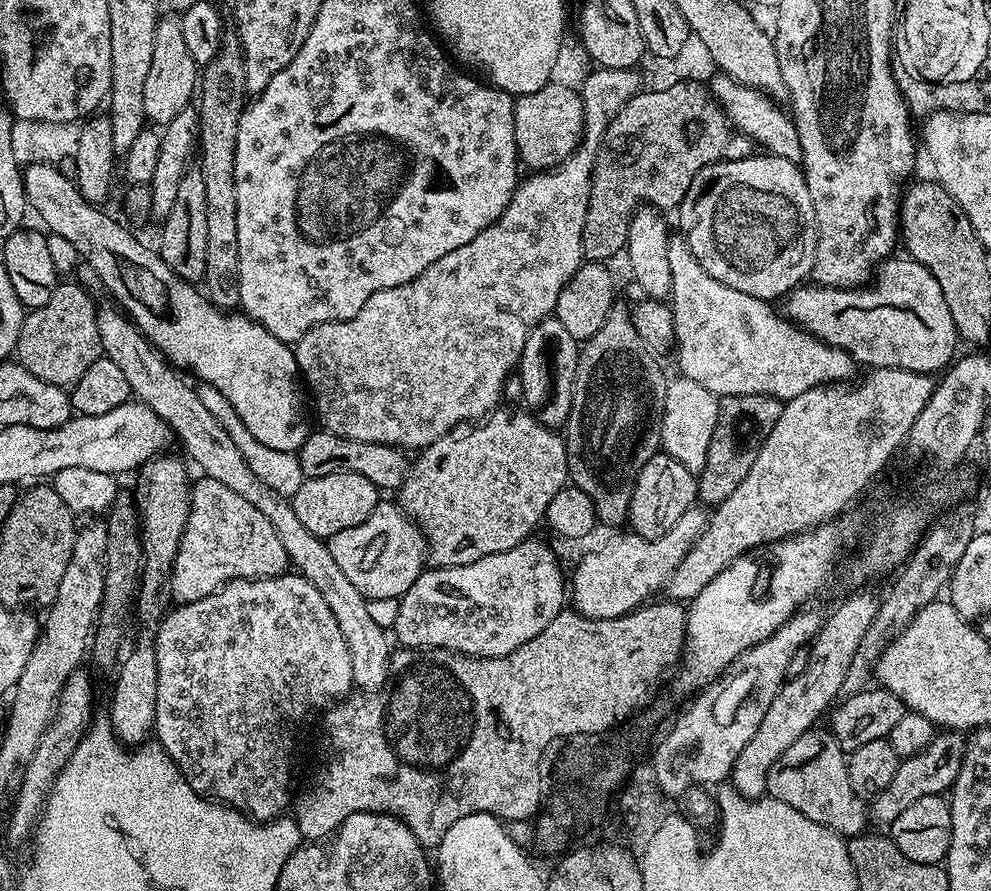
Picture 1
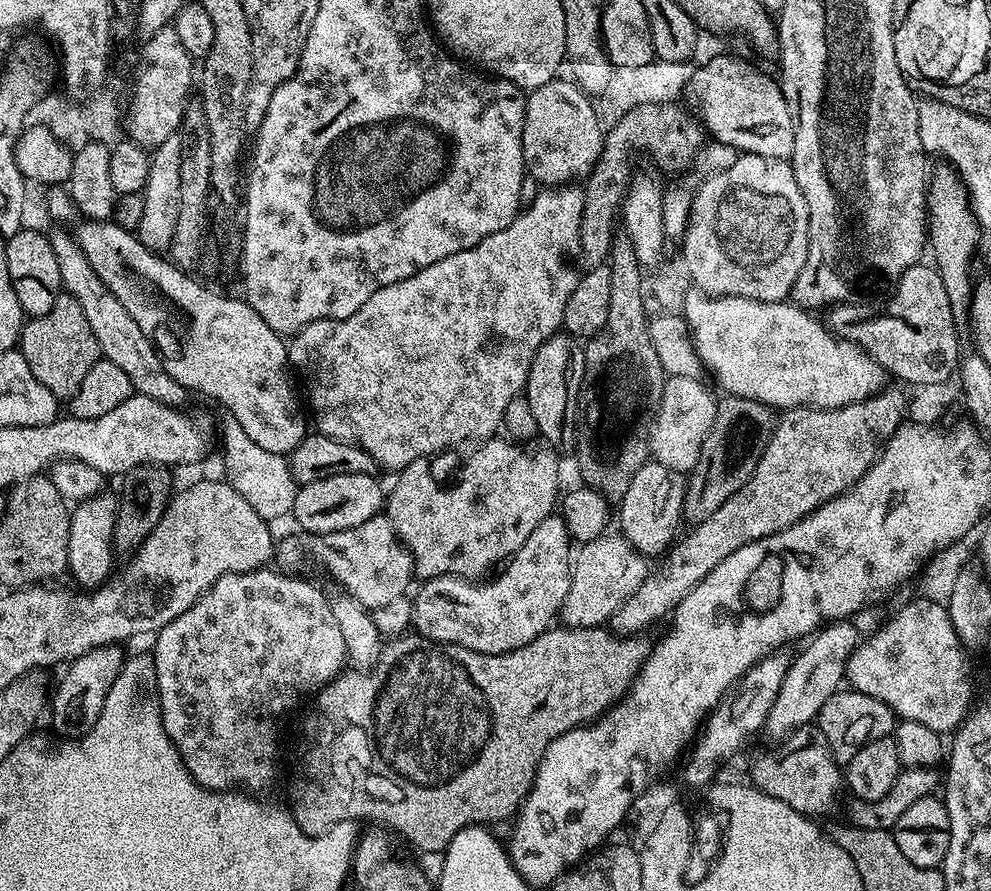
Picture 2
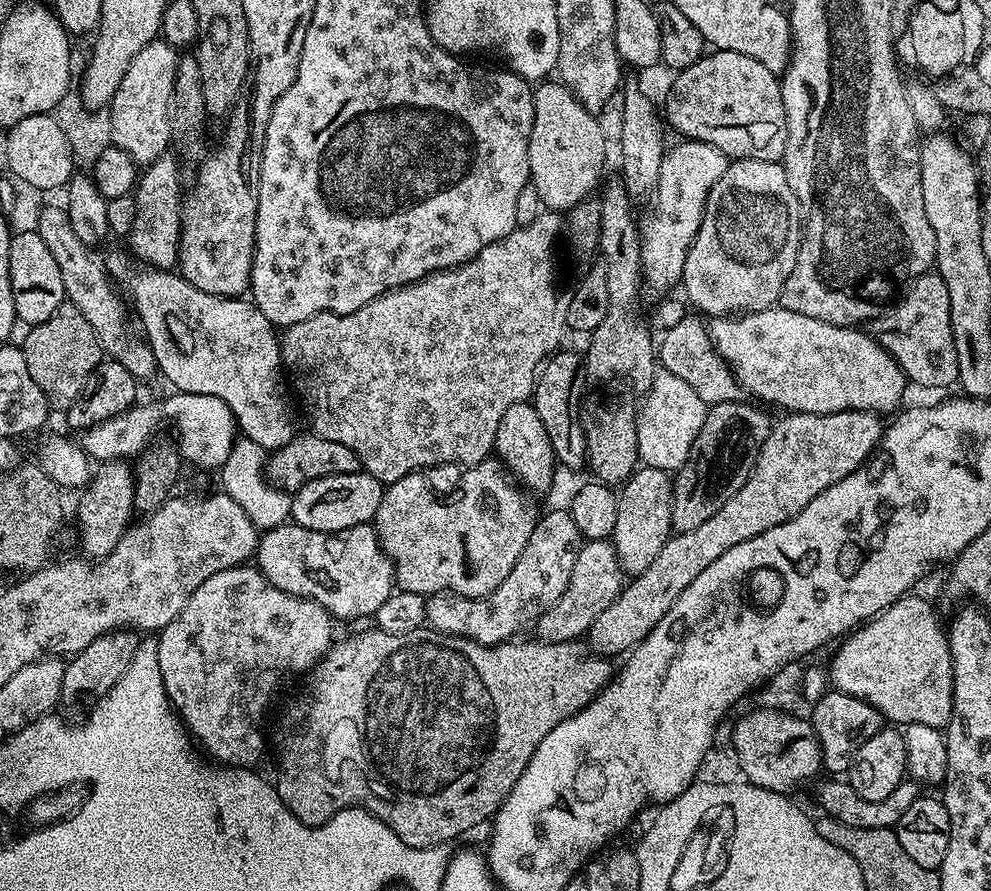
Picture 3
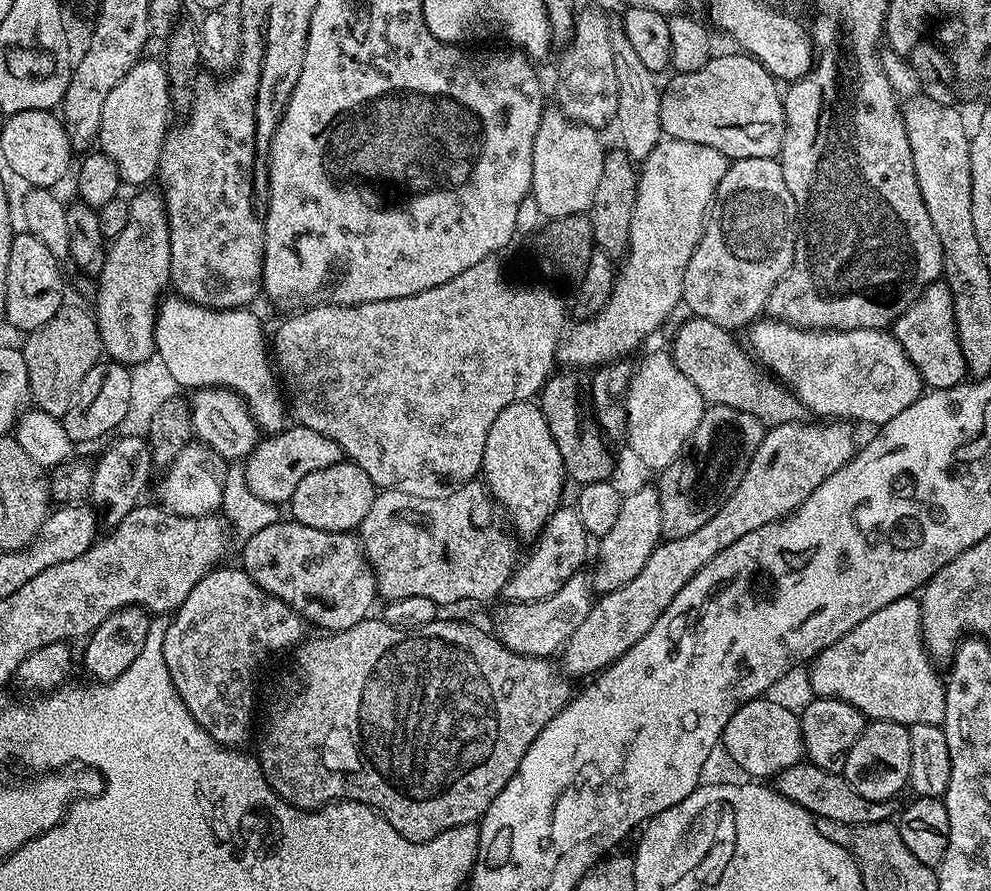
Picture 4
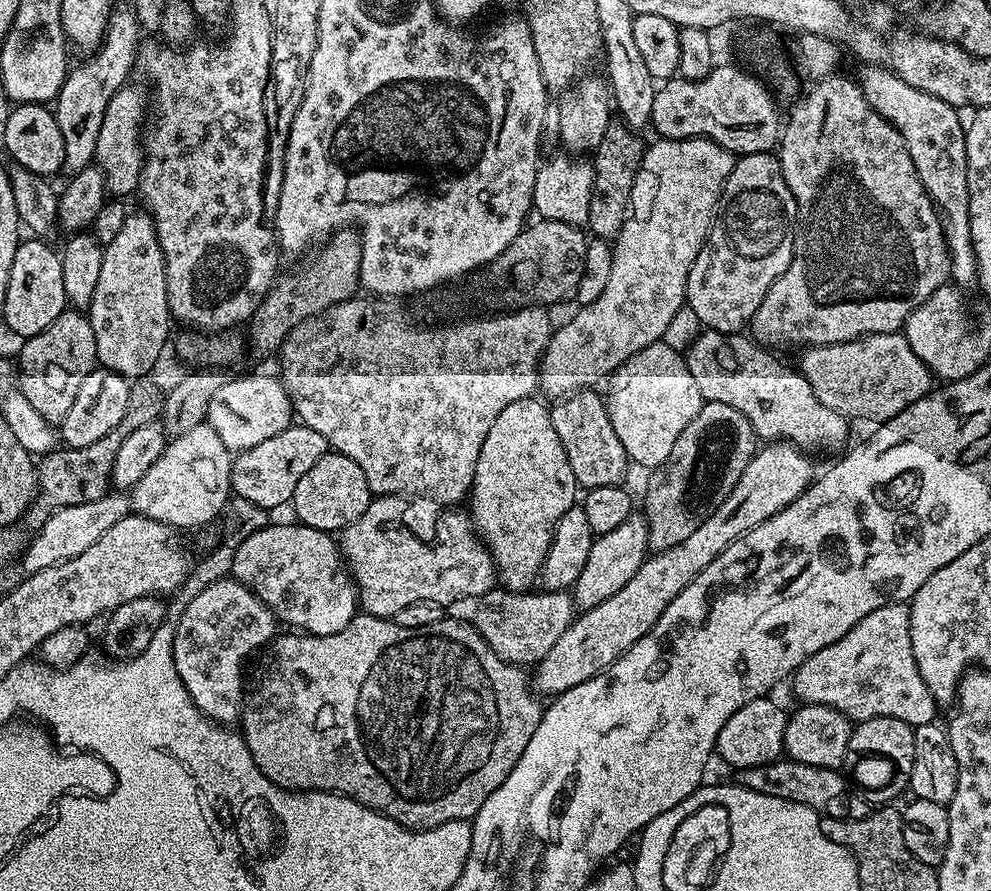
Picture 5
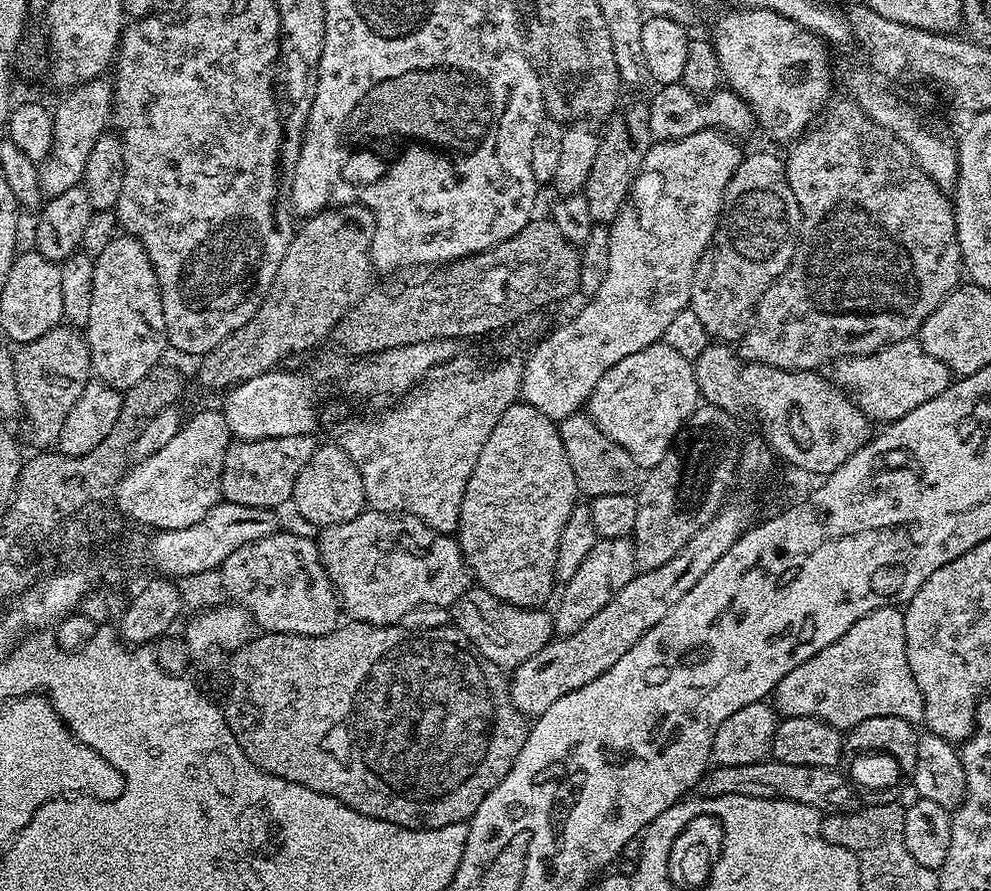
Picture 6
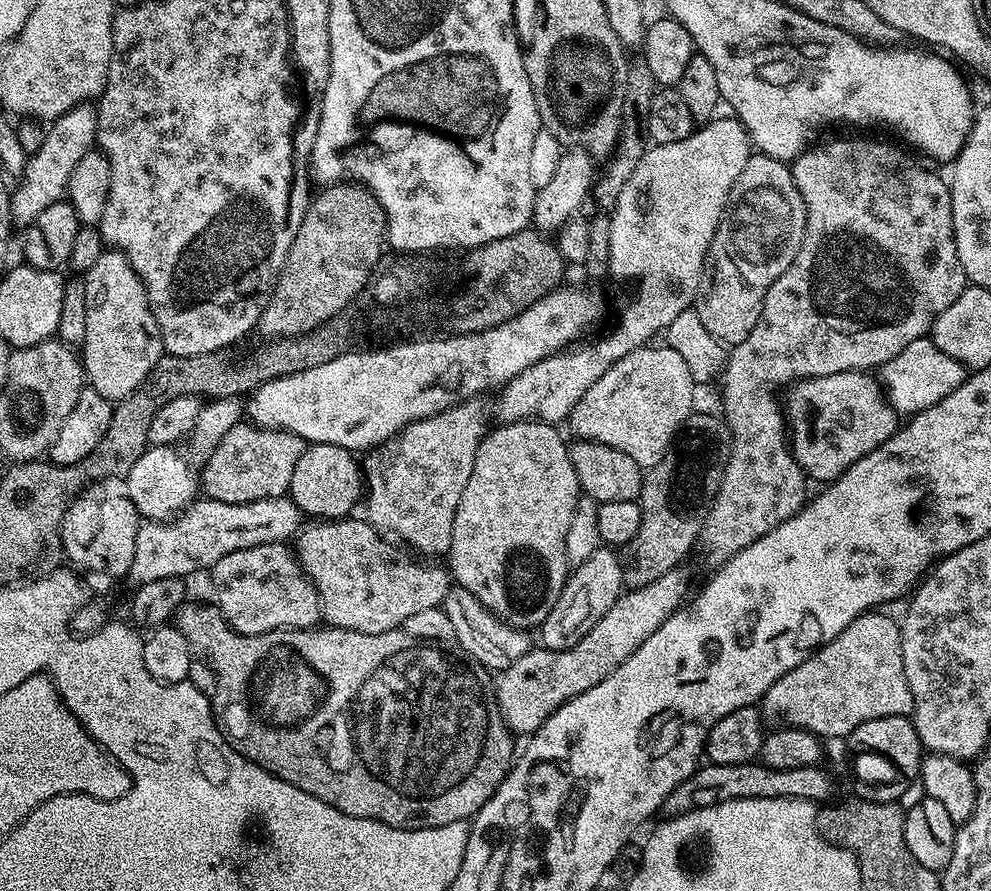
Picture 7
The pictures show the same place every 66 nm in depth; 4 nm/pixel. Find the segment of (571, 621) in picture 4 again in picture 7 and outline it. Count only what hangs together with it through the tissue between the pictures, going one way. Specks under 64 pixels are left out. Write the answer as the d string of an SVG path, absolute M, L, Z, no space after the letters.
M459 586L449 587L442 609L454 626L455 643L460 643L471 659L489 670L509 668L534 647L534 640L528 637L531 635L525 629L503 624L490 610L486 610L486 606L482 606L482 602L478 602L478 598L474 598L474 594L470 594L470 590Z

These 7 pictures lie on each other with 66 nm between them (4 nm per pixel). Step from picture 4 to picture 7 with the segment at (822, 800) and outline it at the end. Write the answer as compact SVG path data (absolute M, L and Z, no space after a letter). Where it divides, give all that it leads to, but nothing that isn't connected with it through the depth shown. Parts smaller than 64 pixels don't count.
M704 762L697 767L686 782L678 782L666 798L662 809L665 817L681 816L718 802L730 802L742 798L798 798L813 802L833 799L836 788L832 776L820 766L798 766L794 770L774 770L759 762L751 764L713 764Z

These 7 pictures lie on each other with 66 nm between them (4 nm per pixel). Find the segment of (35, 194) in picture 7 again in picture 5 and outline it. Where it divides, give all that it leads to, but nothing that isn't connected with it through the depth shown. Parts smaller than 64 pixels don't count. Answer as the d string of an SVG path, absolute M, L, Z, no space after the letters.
M117 6L112 9L112 16L108 19L108 28L104 32L104 40L100 47L91 53L82 64L73 67L68 77L62 82L62 90L54 101L54 113L58 122L62 138L65 140L65 158L63 171L71 174L80 172L95 161L98 146L98 130L102 130L102 118L106 118L106 106L110 106L110 98L119 88L129 83L131 72L134 72L136 53L142 43L142 29L136 20L136 14L128 6Z

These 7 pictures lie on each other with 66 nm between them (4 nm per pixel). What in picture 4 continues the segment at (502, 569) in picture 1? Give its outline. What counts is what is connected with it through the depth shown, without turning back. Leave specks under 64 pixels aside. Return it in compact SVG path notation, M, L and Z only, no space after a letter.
M561 506L550 514L546 526L531 545L532 553L528 560L521 559L517 563L512 576L506 582L502 596L505 601L518 604L529 604L542 598L550 598L550 594L558 594L568 579L585 567L584 559L589 559L590 537L586 526L582 526L582 518L575 506Z

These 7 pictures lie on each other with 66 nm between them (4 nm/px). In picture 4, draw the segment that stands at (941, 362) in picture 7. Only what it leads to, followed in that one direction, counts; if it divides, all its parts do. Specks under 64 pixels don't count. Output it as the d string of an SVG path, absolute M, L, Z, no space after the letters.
M760 318L747 329L747 347L751 355L789 392L799 398L801 404L816 418L839 418L844 422L857 422L879 426L902 414L925 391L914 362L902 350L891 331L878 328L855 328L845 332L798 328L795 324L783 324L781 320Z

